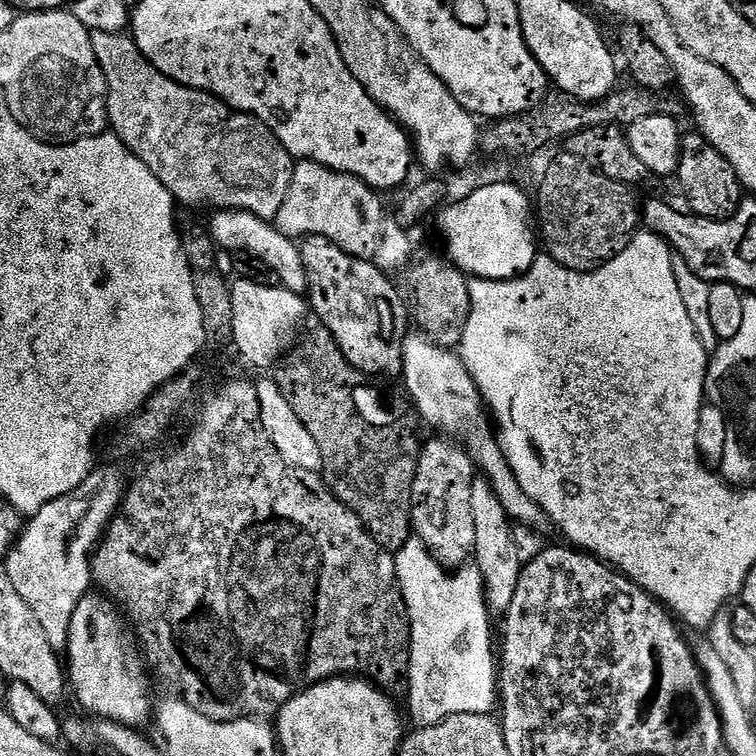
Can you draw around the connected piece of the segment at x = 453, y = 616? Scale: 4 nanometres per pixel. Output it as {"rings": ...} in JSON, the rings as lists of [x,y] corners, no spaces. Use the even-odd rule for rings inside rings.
{"rings":[[[413,538],[406,542],[406,546],[402,546],[402,550],[400,552],[395,553],[396,558],[396,577],[400,579],[400,588],[404,591],[404,601],[406,602],[406,606],[408,607],[408,618],[412,622],[412,657],[410,658],[410,670],[408,671],[408,678],[406,681],[406,689],[408,688],[408,712],[412,715],[413,725],[416,728],[429,728],[430,726],[434,726],[438,722],[442,722],[446,718],[450,718],[451,716],[457,716],[458,714],[488,714],[493,710],[492,707],[497,707],[498,704],[498,656],[494,651],[492,653],[492,620],[493,617],[490,615],[488,610],[488,603],[484,601],[484,579],[482,578],[482,574],[480,571],[476,569],[475,566],[465,566],[456,571],[449,571],[442,567],[440,563],[438,563],[430,553],[428,553],[427,548],[425,548],[424,543],[420,541],[419,538]]]}

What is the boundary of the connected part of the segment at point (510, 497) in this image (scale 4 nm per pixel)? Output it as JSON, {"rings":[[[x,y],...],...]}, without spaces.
{"rings":[[[410,334],[404,339],[403,380],[403,387],[421,421],[427,427],[429,424],[430,427],[437,428],[440,431],[437,433],[455,440],[467,450],[477,473],[490,482],[494,494],[498,494],[498,502],[502,502],[513,525],[520,527],[521,524],[522,527],[533,528],[536,532],[553,531],[552,521],[544,513],[542,506],[538,506],[538,502],[534,502],[534,498],[530,498],[530,494],[522,490],[510,462],[500,449],[497,433],[490,427],[480,390],[459,355],[455,351],[438,347],[422,334]]]}

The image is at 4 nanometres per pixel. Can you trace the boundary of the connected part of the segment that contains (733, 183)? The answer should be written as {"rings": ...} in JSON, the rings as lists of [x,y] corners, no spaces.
{"rings":[[[702,134],[696,136],[685,135],[680,142],[680,166],[676,175],[676,182],[680,188],[688,205],[687,209],[697,218],[703,220],[722,221],[728,220],[740,208],[740,203],[744,199],[744,189],[740,184],[734,168],[714,146],[708,144],[708,139]]]}

